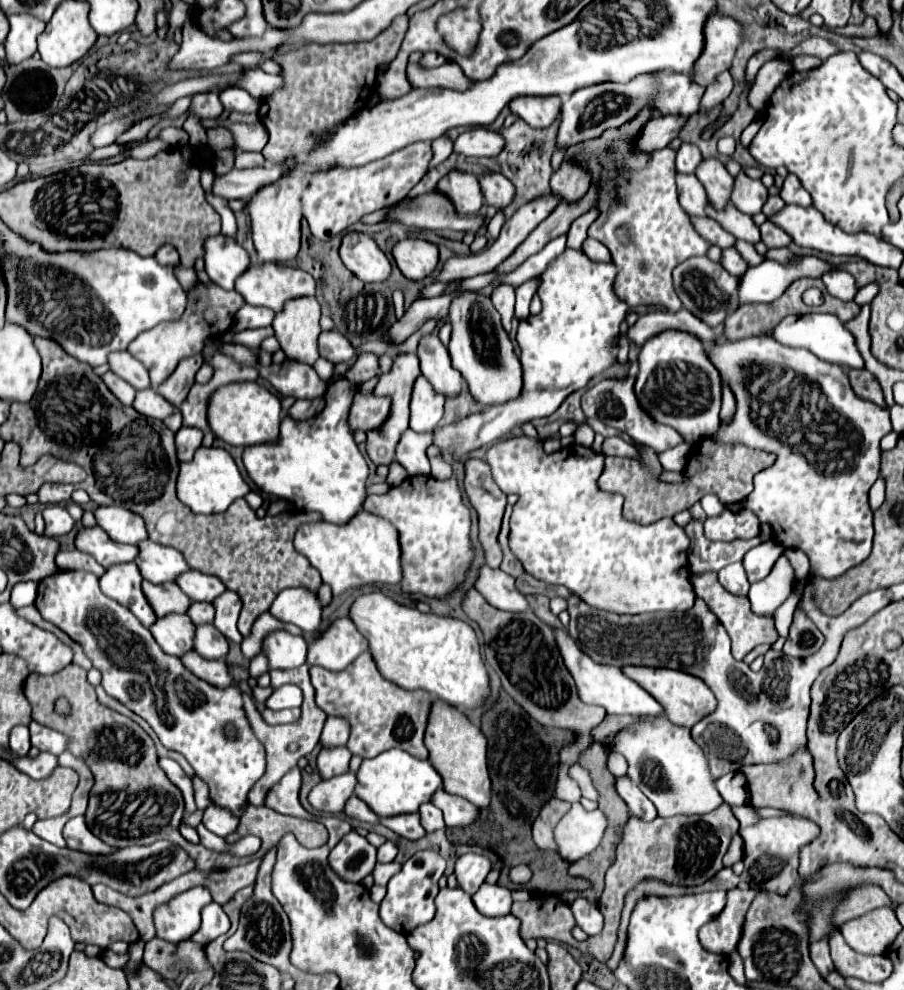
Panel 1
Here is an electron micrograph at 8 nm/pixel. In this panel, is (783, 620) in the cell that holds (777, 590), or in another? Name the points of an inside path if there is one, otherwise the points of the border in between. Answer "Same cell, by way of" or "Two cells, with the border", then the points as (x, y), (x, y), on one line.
Two cells, with the border (773, 622), (775, 620), (776, 611), (786, 602), (786, 599), (788, 599), (788, 597), (790, 597), (790, 595), (793, 594), (793, 592), (796, 590)

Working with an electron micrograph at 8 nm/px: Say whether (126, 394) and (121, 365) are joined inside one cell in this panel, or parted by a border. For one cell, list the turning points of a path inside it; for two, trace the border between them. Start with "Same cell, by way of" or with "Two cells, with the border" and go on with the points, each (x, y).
Two cells, with the border (109, 370), (112, 370), (123, 380), (128, 381), (137, 390)

